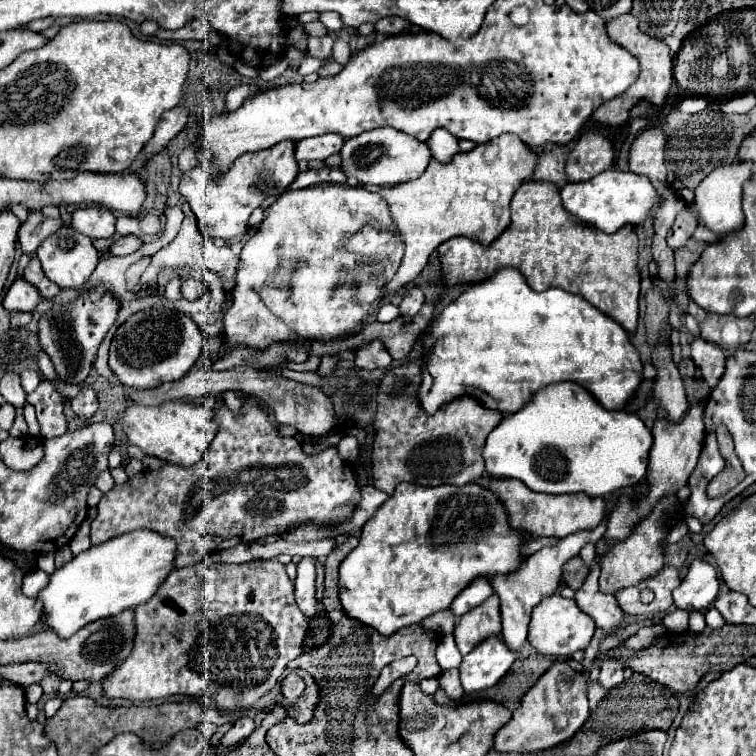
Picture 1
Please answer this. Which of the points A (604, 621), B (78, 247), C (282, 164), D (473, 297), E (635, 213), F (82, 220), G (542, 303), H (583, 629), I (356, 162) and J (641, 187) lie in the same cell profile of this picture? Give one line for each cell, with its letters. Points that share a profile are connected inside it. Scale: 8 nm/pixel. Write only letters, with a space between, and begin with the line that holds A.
A
B
C
D G
E J
F
H
I

